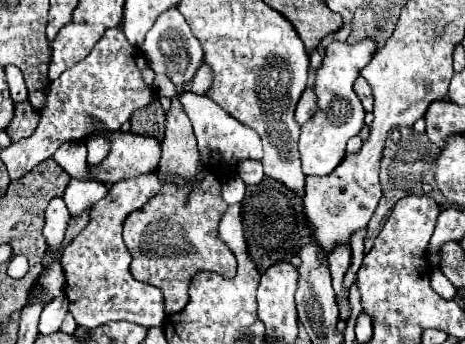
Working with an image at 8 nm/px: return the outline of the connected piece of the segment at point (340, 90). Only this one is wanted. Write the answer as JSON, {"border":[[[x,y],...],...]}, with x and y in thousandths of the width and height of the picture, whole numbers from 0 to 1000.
{"border":[[[781,113],[768,131],[716,119],[695,166],[695,195],[677,212],[677,270],[686,282],[682,328],[647,369],[643,445],[656,509],[708,509],[742,456],[742,422],[759,392],[772,392],[785,363],[785,317],[759,265],[759,235],[798,177],[806,119]]]}

